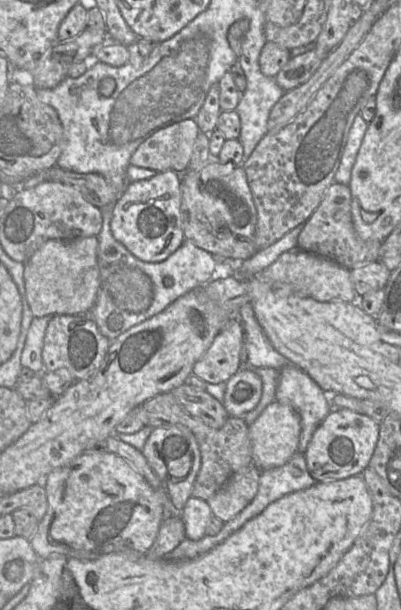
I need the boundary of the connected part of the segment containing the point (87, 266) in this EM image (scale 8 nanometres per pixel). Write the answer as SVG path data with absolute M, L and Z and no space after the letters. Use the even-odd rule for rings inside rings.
M98 238L45 242L24 264L26 299L34 317L86 315L93 308L100 286Z

